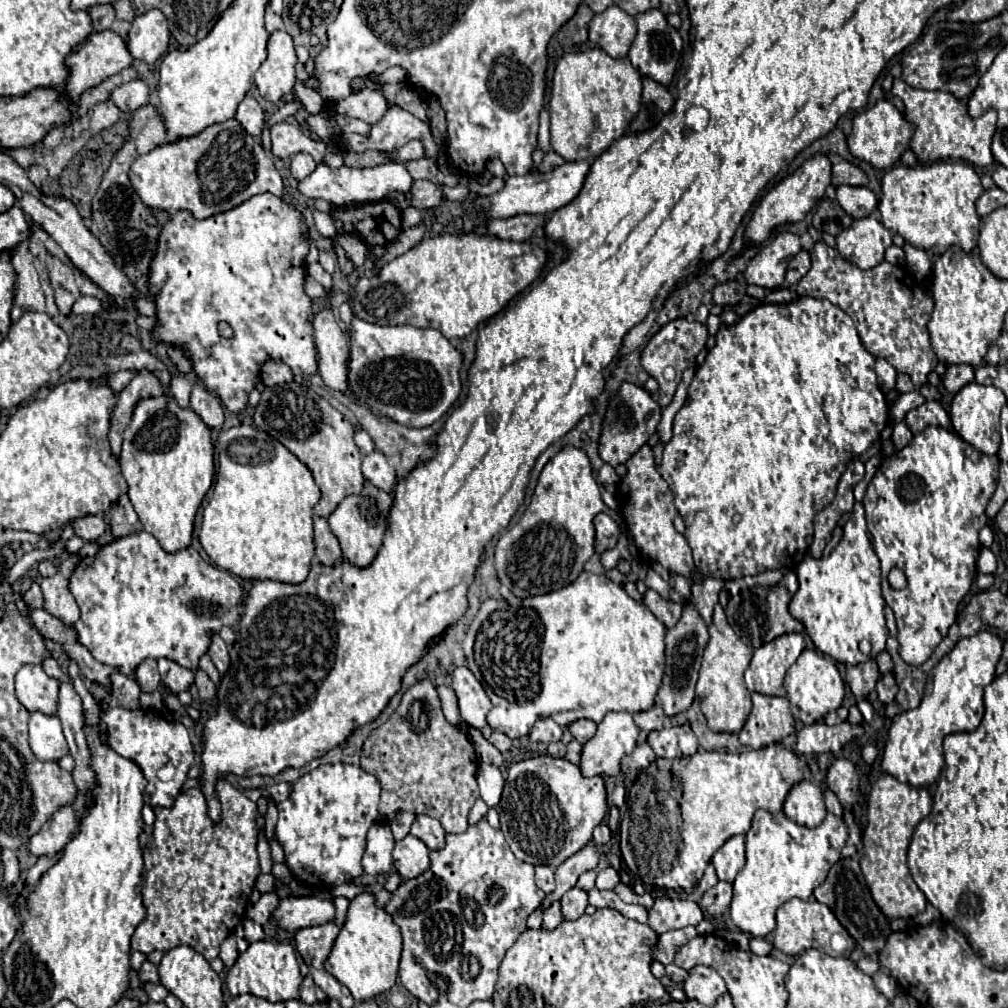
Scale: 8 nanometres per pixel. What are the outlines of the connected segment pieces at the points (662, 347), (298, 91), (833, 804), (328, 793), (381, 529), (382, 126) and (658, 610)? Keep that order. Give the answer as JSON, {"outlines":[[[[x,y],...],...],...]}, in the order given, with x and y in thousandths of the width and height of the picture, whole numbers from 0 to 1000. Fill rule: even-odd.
{"outlines":[[[[669,316],[669,318],[661,320],[661,322],[643,338],[643,342],[641,342],[639,348],[637,348],[635,360],[637,360],[637,364],[655,380],[655,396],[653,396],[655,404],[661,404],[661,402],[667,398],[669,388],[671,388],[671,384],[673,384],[673,380],[675,380],[677,368],[683,366],[683,364],[687,364],[687,362],[690,360],[690,352],[698,346],[700,338],[702,338],[702,326],[700,326],[700,322],[696,322],[696,320],[692,320],[692,318],[685,320],[685,318],[681,318],[681,316]],[[661,364],[669,364],[669,366],[671,366],[671,376],[669,376],[669,378],[661,378],[661,376],[659,376],[657,368],[659,368]]],[[[296,78],[292,84],[292,93],[307,113],[313,114],[318,110],[321,98],[314,90],[303,86]]],[[[823,783],[817,787],[817,793],[819,793],[819,803],[821,803],[825,809],[835,811],[835,799],[833,799],[831,791],[829,791],[829,789],[827,789]]],[[[343,757],[317,759],[300,769],[288,791],[276,797],[272,832],[280,838],[284,860],[292,872],[310,884],[347,876],[357,870],[357,852],[363,842],[363,824],[375,813],[377,777],[359,761]]],[[[363,477],[357,491],[343,493],[333,503],[333,507],[325,513],[327,525],[337,539],[341,555],[345,559],[349,559],[351,563],[365,563],[371,557],[371,553],[375,551],[375,545],[379,543],[381,529],[385,525],[385,509],[387,509],[389,499],[391,499],[391,495],[387,489],[381,489],[381,487],[373,485],[367,477]]],[[[389,104],[385,112],[369,124],[367,136],[359,134],[339,134],[341,150],[391,150],[409,138],[418,139],[421,144],[421,156],[429,156],[433,161],[437,147],[433,144],[428,133],[427,120],[419,120],[407,110]]],[[[643,584],[639,590],[639,598],[641,602],[665,624],[673,618],[675,610],[677,610],[677,598],[669,598],[669,596],[659,596],[651,586]]]]}

